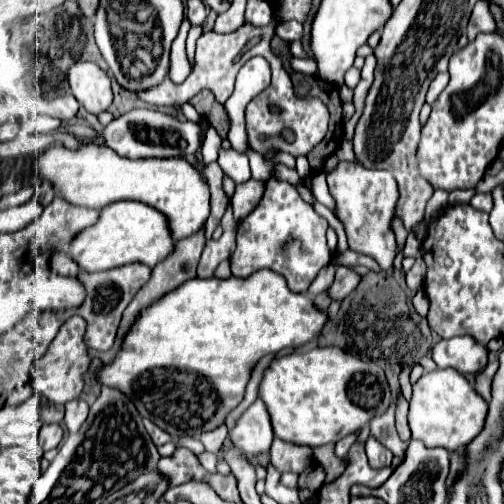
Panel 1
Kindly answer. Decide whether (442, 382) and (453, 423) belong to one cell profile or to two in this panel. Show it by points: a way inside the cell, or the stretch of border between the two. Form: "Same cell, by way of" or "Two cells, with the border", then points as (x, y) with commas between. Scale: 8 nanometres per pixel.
Same cell, by way of (442, 404)

